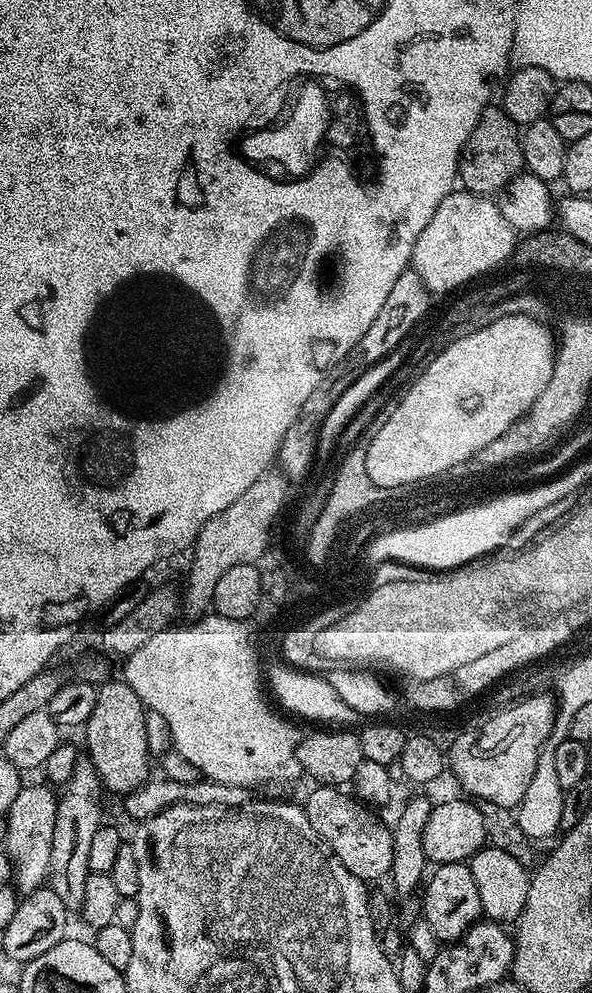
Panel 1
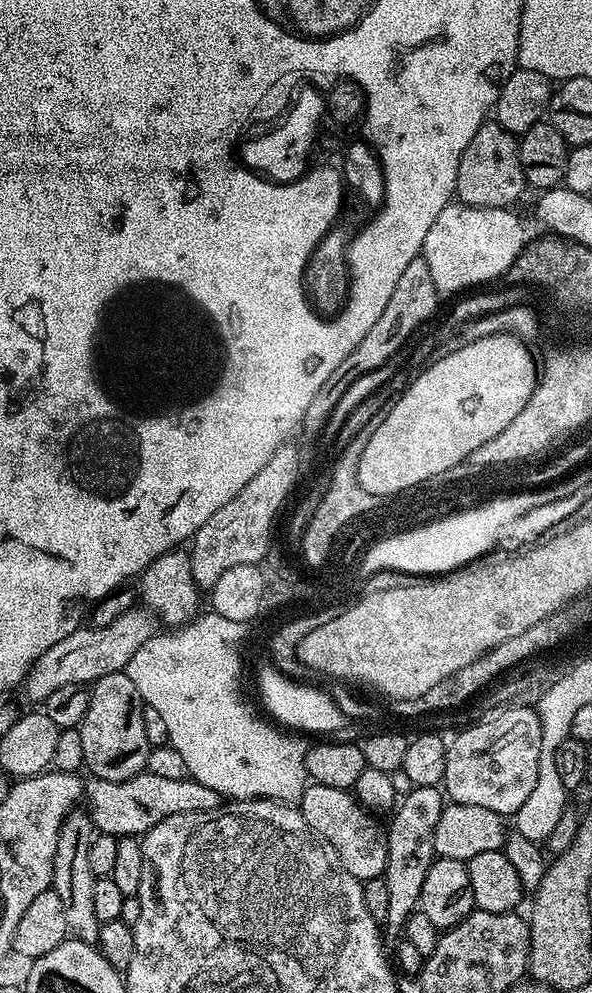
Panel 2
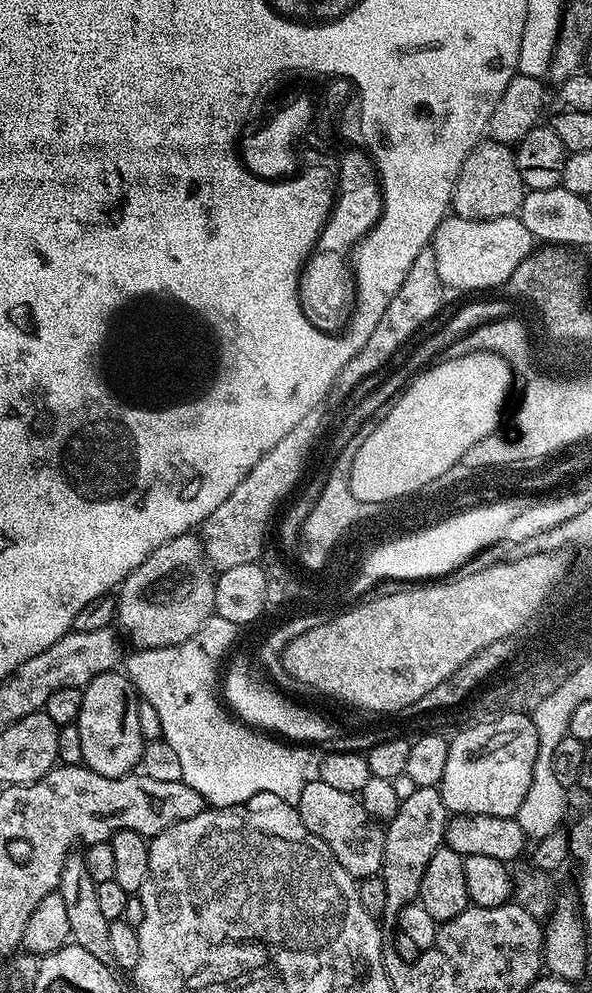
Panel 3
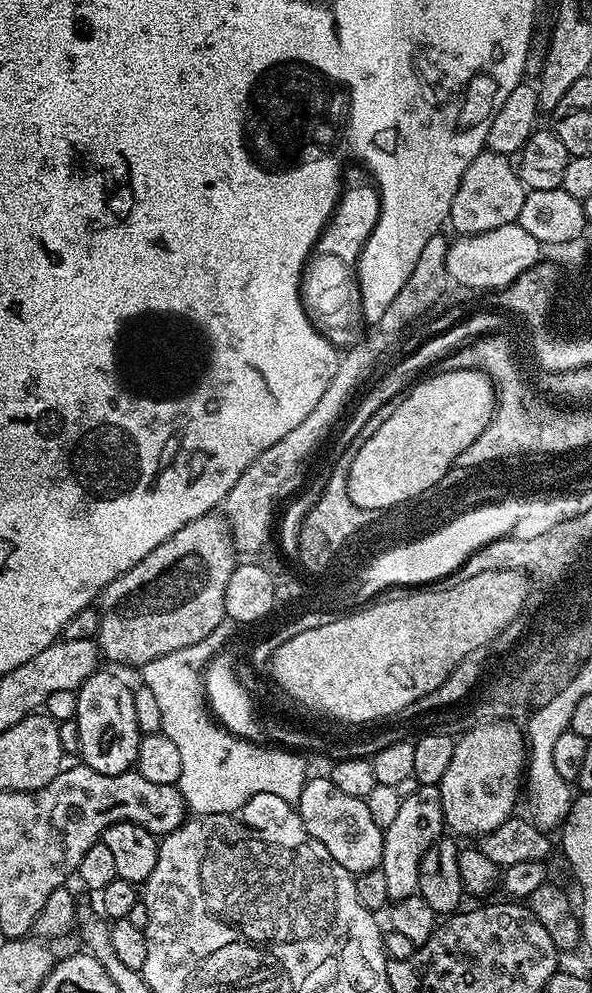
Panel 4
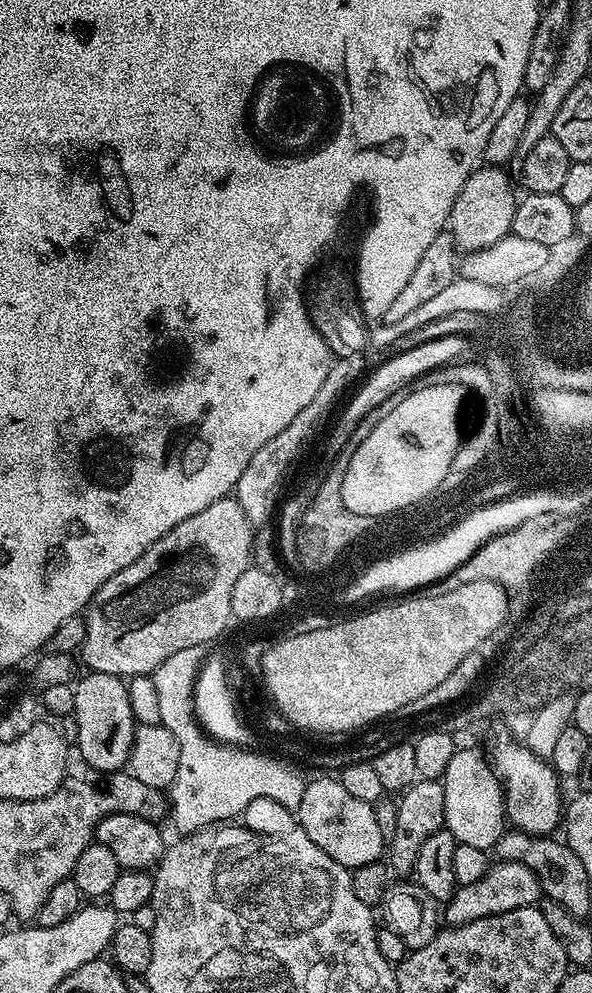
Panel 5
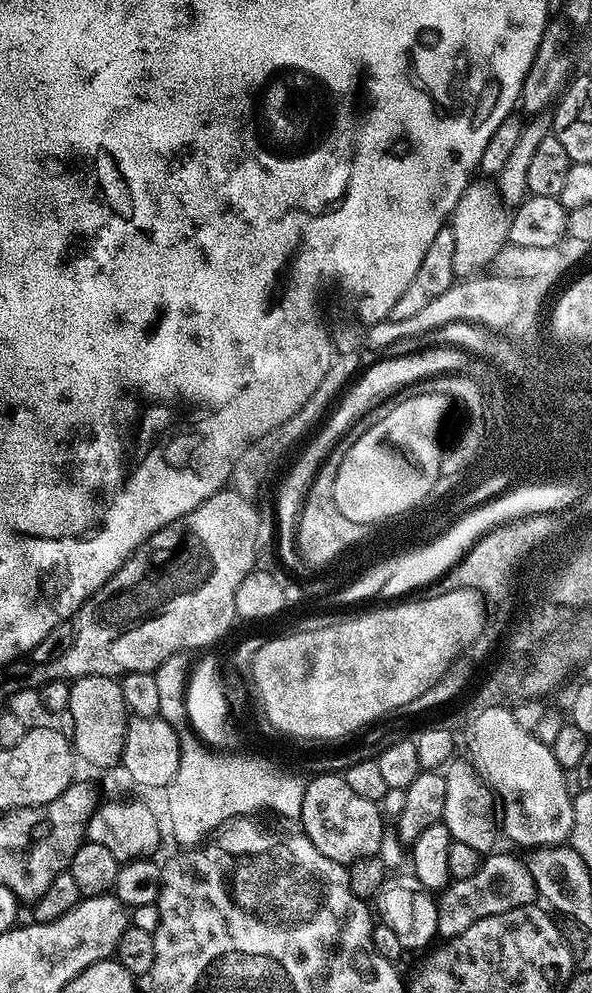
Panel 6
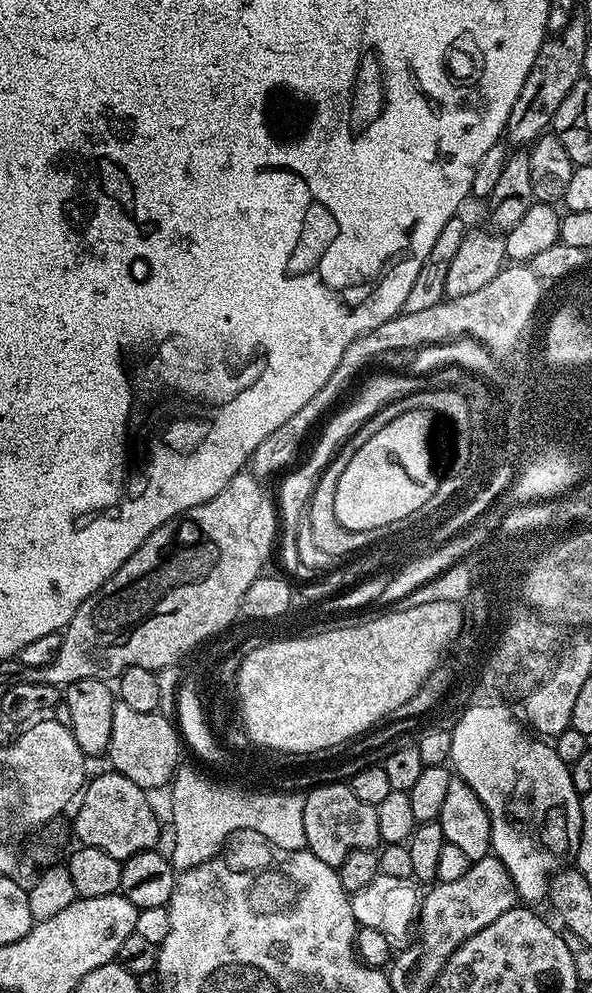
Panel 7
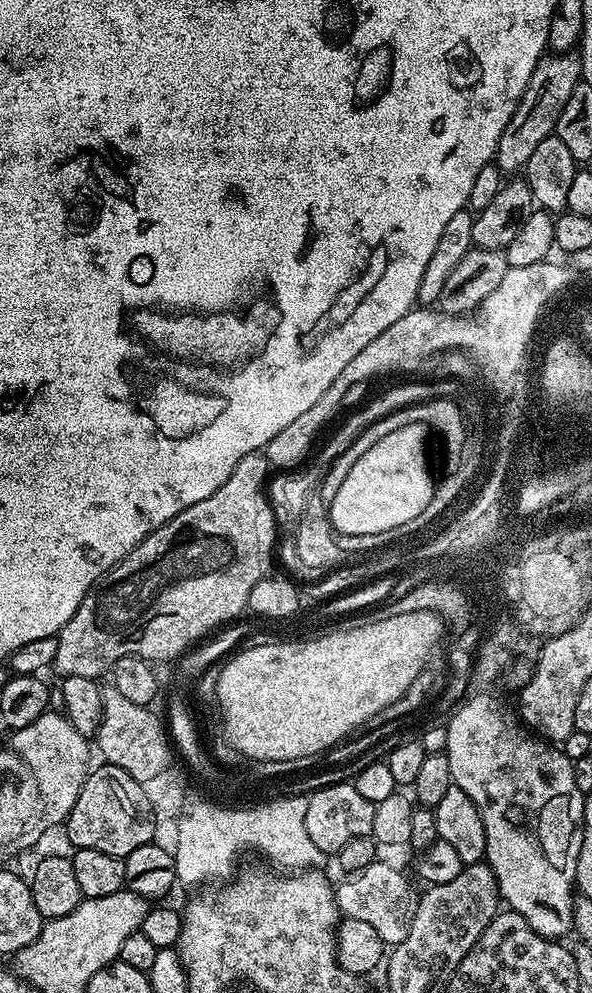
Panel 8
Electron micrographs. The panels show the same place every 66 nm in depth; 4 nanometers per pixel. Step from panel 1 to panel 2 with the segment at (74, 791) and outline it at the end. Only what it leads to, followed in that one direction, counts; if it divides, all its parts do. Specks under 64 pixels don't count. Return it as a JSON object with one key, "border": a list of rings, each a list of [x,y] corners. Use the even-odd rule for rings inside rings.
{"border":[[[73,810],[62,822],[58,832],[58,846],[54,850],[54,874],[51,891],[58,894],[62,910],[66,913],[66,926],[75,939],[90,945],[96,944],[102,921],[94,914],[94,886],[97,877],[90,870],[90,842],[97,835],[92,817],[84,810]]]}

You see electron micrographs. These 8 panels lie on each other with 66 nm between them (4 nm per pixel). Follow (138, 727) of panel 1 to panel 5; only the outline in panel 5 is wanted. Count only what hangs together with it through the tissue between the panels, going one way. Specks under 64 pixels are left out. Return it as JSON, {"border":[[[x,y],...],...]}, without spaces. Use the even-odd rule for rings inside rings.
{"border":[[[88,672],[80,681],[75,681],[74,715],[78,726],[75,747],[80,748],[80,756],[96,772],[116,774],[127,765],[128,755],[138,727],[130,710],[128,685],[114,674]]]}

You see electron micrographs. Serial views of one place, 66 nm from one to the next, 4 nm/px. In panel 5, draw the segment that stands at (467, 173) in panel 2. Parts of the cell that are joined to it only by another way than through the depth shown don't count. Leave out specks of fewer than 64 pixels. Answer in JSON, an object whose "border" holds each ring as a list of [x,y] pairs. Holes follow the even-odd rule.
{"border":[[[500,166],[477,168],[470,174],[470,178],[466,178],[458,198],[454,198],[447,227],[461,253],[467,254],[489,248],[511,233],[518,196],[512,193],[512,184],[504,171]]]}

